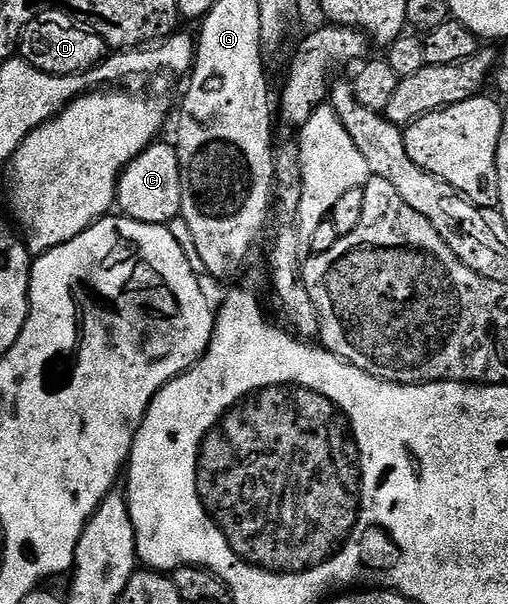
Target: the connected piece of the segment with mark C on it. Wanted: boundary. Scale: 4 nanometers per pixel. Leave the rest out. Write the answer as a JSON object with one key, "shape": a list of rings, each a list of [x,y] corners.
{"shape":[[[156,140],[123,169],[115,189],[118,209],[126,217],[154,226],[170,224],[183,213],[181,208],[181,168],[179,157],[170,141]]]}

